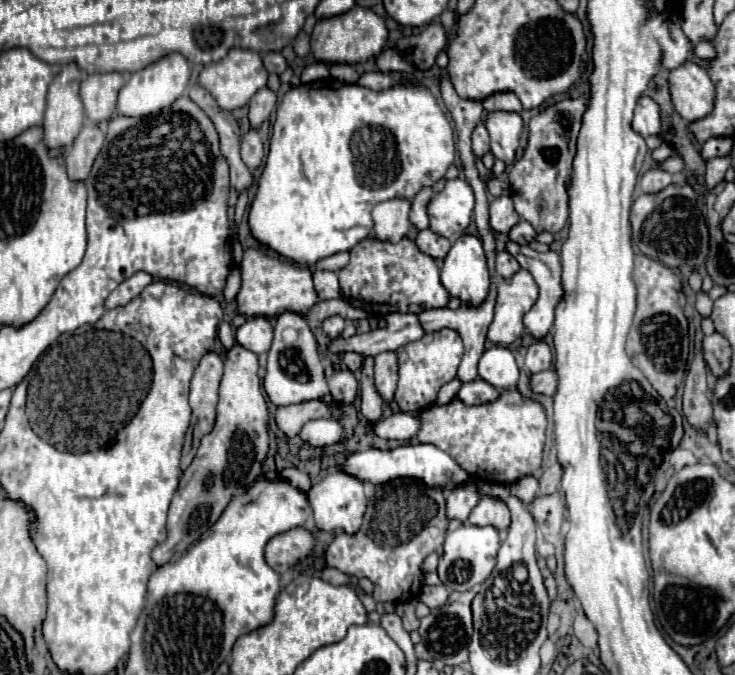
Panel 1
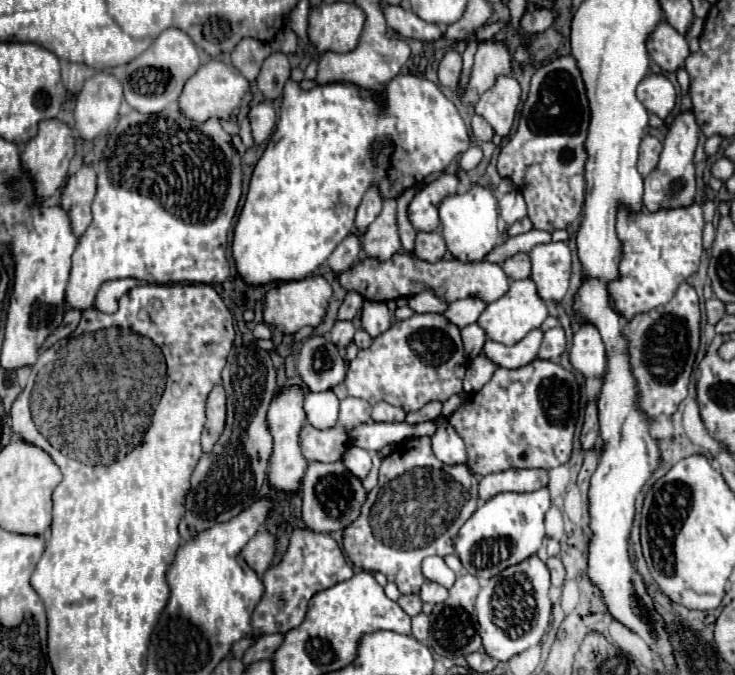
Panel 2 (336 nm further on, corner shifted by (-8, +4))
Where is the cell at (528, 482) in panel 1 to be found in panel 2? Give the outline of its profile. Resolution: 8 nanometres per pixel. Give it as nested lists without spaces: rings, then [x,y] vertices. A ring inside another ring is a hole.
[[[541,488],[535,492],[501,492],[491,500],[483,502],[475,514],[461,526],[455,538],[455,550],[461,558],[463,568],[477,578],[491,578],[509,568],[511,564],[521,564],[527,556],[537,554],[545,538],[543,518],[549,510],[549,490]]]

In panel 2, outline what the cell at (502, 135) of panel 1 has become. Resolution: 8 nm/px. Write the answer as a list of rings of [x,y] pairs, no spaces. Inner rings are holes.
[[[497,76],[495,86],[489,88],[475,104],[475,112],[493,126],[495,134],[507,136],[515,120],[519,96],[521,86],[513,76]]]

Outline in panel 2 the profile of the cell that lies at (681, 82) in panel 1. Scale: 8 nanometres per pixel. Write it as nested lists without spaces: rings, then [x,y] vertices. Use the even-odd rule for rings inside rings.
[[[665,20],[659,22],[659,28],[651,32],[651,40],[647,40],[647,52],[653,62],[657,62],[663,70],[675,72],[685,66],[685,58],[689,56],[687,40],[675,32]]]

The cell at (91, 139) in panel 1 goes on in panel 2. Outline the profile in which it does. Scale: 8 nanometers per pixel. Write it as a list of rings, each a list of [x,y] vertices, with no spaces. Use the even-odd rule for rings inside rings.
[[[91,164],[81,166],[71,178],[61,196],[61,208],[71,220],[71,228],[77,238],[91,224],[91,202],[95,198],[95,168]]]

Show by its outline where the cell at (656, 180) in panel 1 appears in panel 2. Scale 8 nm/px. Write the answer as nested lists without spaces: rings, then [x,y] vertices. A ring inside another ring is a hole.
[[[651,134],[643,136],[643,144],[639,148],[639,160],[637,160],[637,170],[641,176],[649,176],[649,172],[657,166],[661,150],[663,150],[663,144],[655,136]]]

